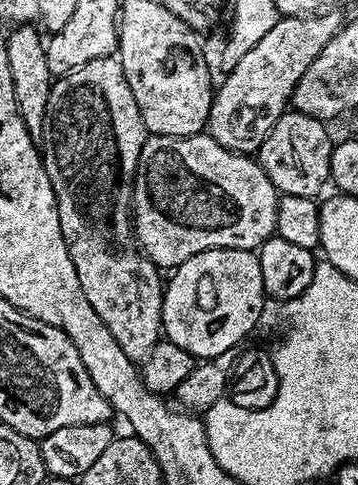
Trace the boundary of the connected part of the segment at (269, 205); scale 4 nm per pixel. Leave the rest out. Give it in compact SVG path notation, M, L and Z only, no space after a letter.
M203 133L203 155L191 153L191 135L189 135L189 159L195 161L195 169L203 169L203 177L215 181L221 185L227 193L233 193L235 201L241 205L241 219L235 227L231 227L225 233L207 233L207 245L211 245L211 251L218 247L231 247L235 251L255 251L267 239L276 234L275 222L277 221L280 192L275 190L274 185L269 181L269 177L263 172L263 168L251 155L241 155L237 151L225 149L225 145L217 145L217 141L209 133Z

